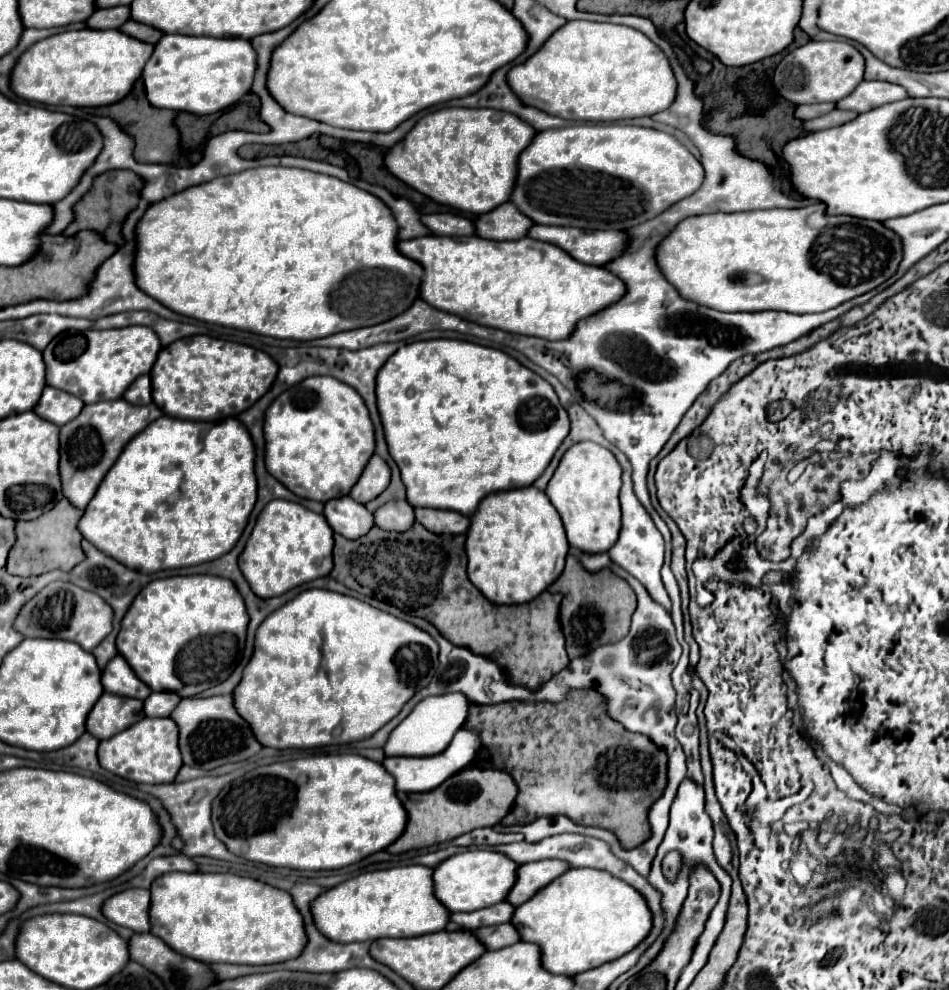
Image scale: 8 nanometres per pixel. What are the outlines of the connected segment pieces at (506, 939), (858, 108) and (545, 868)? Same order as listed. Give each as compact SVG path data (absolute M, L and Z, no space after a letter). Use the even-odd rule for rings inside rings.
M499 924L497 928L479 928L475 932L479 940L483 940L487 950L499 950L505 946L511 946L521 940L517 928L513 924Z
M863 80L849 98L839 100L837 108L841 110L855 110L855 112L869 112L873 108L879 108L883 104L889 102L897 102L907 98L907 90L899 84L891 84L891 82L869 82Z
M539 860L539 862L529 862L525 866L519 866L517 872L517 884L509 892L509 902L511 904L525 904L529 898L533 898L533 892L539 892L539 888L545 888L551 884L555 878L563 876L571 866L563 860Z

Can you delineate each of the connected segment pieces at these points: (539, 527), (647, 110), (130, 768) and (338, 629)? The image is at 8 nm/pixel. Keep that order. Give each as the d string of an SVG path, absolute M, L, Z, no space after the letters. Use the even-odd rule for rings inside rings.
M525 486L493 492L479 502L477 510L471 514L465 550L469 556L469 580L481 590L485 598L489 598L493 604L523 604L537 598L559 576L565 564L569 542L561 518L547 494L535 486Z
M571 20L559 28L535 56L507 74L507 82L529 106L589 122L653 116L667 110L677 96L677 80L667 56L643 32L587 20Z
M143 718L125 732L107 738L99 744L99 764L127 780L145 784L167 784L173 782L179 768L183 766L179 752L179 728L169 718Z
M307 590L273 612L257 630L255 652L235 688L235 708L249 720L263 746L279 750L365 740L395 718L417 690L429 684L439 664L437 656L437 642L415 624L351 596ZM401 648L409 648L413 660L401 660Z

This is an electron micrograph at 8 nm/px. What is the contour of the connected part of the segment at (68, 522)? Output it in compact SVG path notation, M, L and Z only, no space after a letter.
M61 498L51 510L43 512L37 520L29 522L17 522L15 524L15 534L17 542L9 550L7 556L7 572L15 576L35 576L41 572L49 572L53 568L61 568L69 572L75 564L83 560L83 550L81 550L81 534L77 530L77 522L83 516L81 510L73 508L65 498Z

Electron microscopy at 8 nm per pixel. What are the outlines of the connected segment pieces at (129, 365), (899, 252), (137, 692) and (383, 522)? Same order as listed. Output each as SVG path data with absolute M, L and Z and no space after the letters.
M149 326L63 332L43 350L47 386L79 396L85 404L97 400L117 400L137 376L149 374L159 350L159 338Z
M823 204L815 206L805 206L805 208L793 208L793 210L753 210L753 212L737 212L737 214L701 214L701 216L691 216L689 220L683 220L661 244L657 252L657 260L661 264L661 270L665 272L665 278L673 282L677 290L681 290L681 296L687 300L693 300L697 304L705 304L715 310L723 312L761 312L761 310L783 310L783 312L793 312L793 314L813 314L813 312L825 312L831 308L841 306L843 302L857 298L861 294L867 294L887 282L899 268L903 260L903 242L901 238L885 228L877 220L861 220L853 216L829 216L825 214Z
M117 654L107 664L107 668L103 670L101 682L105 692L113 692L117 696L133 696L133 698L145 700L151 694L151 688L137 678L137 674L131 670L131 666L121 654Z
M389 500L373 512L373 520L375 526L385 528L389 532L405 532L405 528L415 522L413 508L407 500Z

